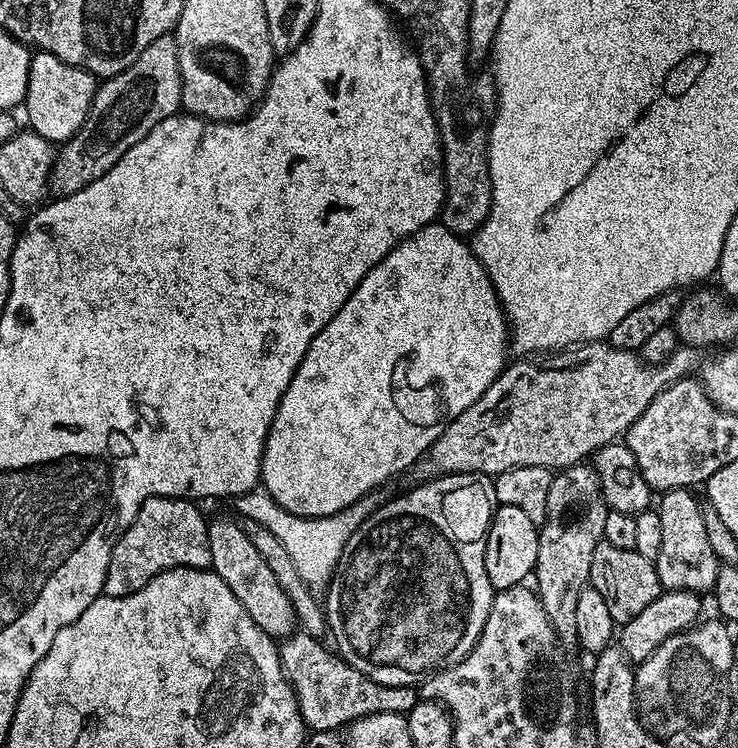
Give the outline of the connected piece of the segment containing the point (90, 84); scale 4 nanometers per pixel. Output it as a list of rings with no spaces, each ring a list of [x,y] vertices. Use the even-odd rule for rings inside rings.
[[[37,51],[32,56],[30,62],[30,70],[28,71],[28,85],[26,86],[26,94],[22,105],[22,112],[28,115],[27,127],[33,132],[37,132],[42,138],[51,140],[53,145],[63,145],[82,126],[82,122],[86,122],[88,111],[92,108],[92,99],[96,97],[96,89],[98,87],[97,77],[92,76],[86,70],[70,66],[66,62],[62,62],[62,58],[58,58],[49,52]]]

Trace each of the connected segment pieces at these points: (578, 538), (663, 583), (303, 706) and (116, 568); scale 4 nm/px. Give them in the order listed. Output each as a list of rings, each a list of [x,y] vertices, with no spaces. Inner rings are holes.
[[[587,463],[571,464],[568,468],[559,469],[553,475],[550,482],[550,494],[546,494],[544,522],[538,528],[540,537],[538,538],[534,588],[546,610],[546,618],[550,618],[561,641],[571,641],[578,630],[578,625],[576,625],[578,594],[582,594],[582,590],[589,583],[590,562],[594,562],[594,550],[603,541],[606,514],[609,510],[600,489],[600,479]]]
[[[675,488],[659,497],[662,518],[662,546],[654,561],[661,589],[670,592],[711,593],[721,562],[710,547],[704,521],[704,508],[696,501],[695,491]]]
[[[297,630],[278,648],[280,669],[296,691],[296,704],[300,708],[305,725],[312,732],[344,730],[356,720],[370,714],[406,714],[416,705],[418,692],[415,687],[382,686],[366,678],[366,674],[354,670],[354,666],[340,659],[335,651],[327,652],[320,643],[321,641],[309,632]]]
[[[151,496],[138,510],[134,522],[118,538],[110,554],[103,595],[134,594],[168,568],[208,568],[211,565],[209,521],[191,500],[175,496]]]

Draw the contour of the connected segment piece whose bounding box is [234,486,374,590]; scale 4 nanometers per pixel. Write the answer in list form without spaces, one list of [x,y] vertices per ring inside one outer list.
[[[257,486],[246,494],[235,497],[234,504],[244,520],[258,522],[258,526],[266,526],[266,530],[270,530],[270,534],[274,534],[274,538],[282,542],[282,547],[290,553],[290,558],[298,569],[298,578],[302,578],[302,582],[306,582],[313,590],[324,590],[336,570],[337,562],[342,558],[342,550],[346,550],[346,542],[350,542],[354,530],[358,530],[358,526],[362,526],[362,522],[370,518],[374,510],[374,504],[370,501],[368,498],[359,500],[346,510],[329,516],[299,516],[278,506],[278,502],[270,498],[266,489]]]

